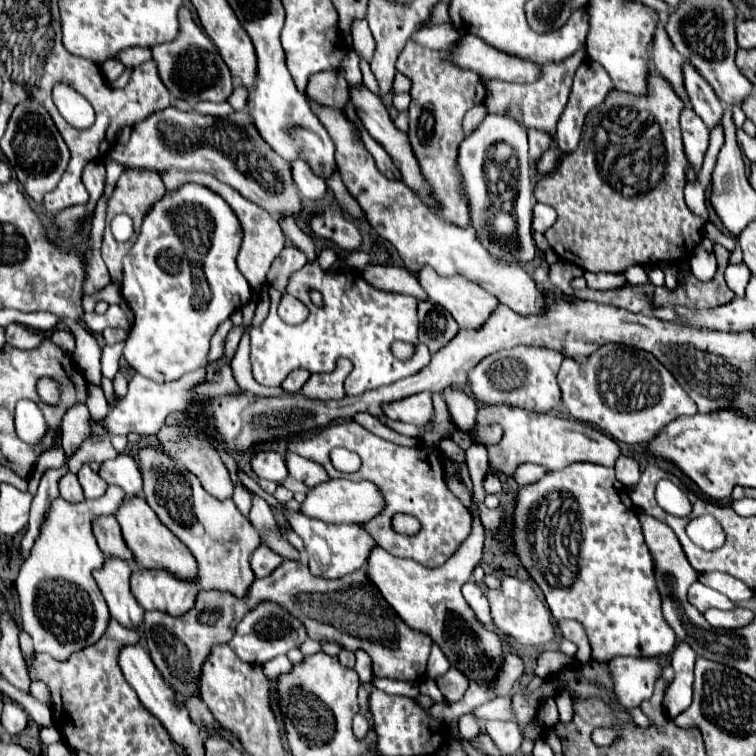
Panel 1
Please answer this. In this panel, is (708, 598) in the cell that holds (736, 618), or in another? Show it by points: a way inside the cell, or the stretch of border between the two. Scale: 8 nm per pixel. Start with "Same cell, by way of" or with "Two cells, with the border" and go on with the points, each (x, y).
Two cells, with the border (704, 614), (706, 611), (708, 611), (708, 609), (711, 608), (721, 609), (724, 611), (731, 611), (732, 609), (735, 609), (738, 605)

